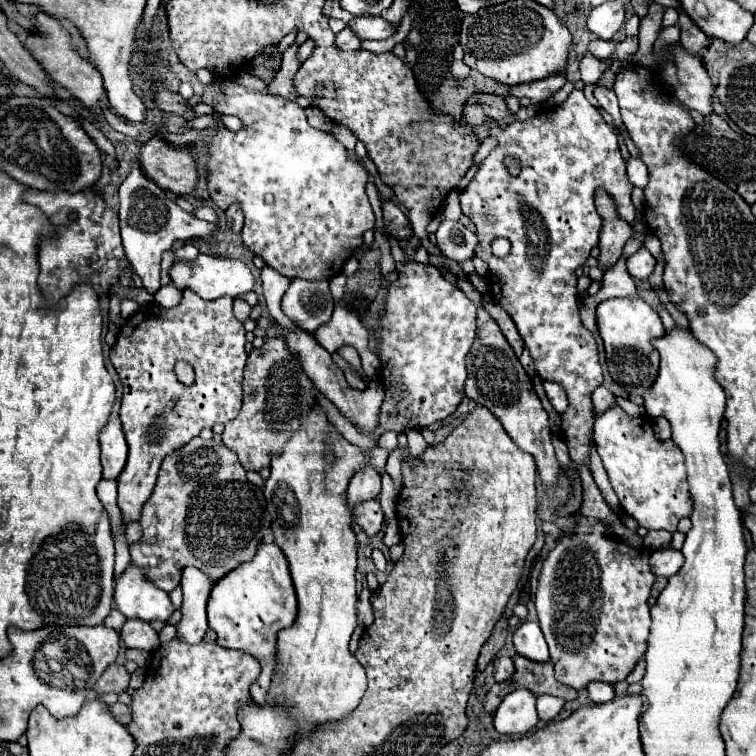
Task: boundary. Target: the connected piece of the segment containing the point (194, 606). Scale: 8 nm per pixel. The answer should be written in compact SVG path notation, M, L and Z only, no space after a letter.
M185 568L181 588L183 588L183 606L181 606L183 616L175 626L177 630L175 638L187 644L199 644L209 628L205 606L207 606L213 582L201 570Z

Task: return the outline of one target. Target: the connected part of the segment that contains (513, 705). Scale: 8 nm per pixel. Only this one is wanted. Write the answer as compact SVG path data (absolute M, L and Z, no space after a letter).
M525 688L509 692L497 708L497 716L493 714L493 726L501 734L525 734L533 730L537 722L535 694Z

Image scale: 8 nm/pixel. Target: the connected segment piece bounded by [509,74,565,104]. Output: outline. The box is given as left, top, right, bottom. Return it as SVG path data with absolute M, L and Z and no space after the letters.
M557 74L557 76L549 76L545 80L539 80L539 82L535 80L535 82L511 86L509 88L509 94L511 96L517 96L517 98L527 96L527 98L531 98L533 104L537 104L537 102L543 102L549 96L553 96L563 84L565 84L565 74Z

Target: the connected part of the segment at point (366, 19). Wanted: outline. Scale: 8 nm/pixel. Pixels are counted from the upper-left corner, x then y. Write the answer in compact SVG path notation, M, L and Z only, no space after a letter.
M355 16L349 28L359 40L385 40L395 34L395 26L385 22L381 16Z

